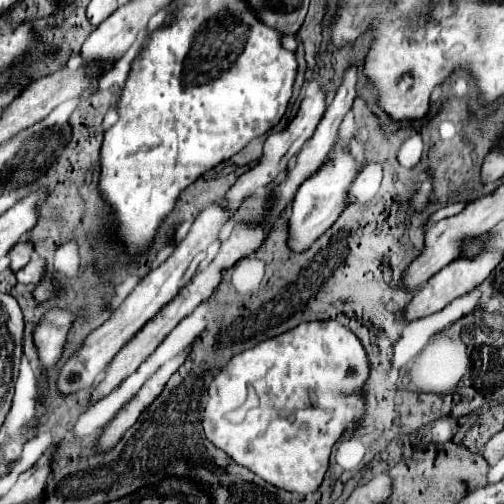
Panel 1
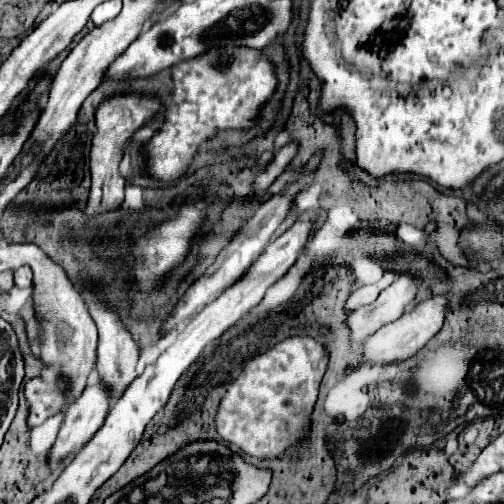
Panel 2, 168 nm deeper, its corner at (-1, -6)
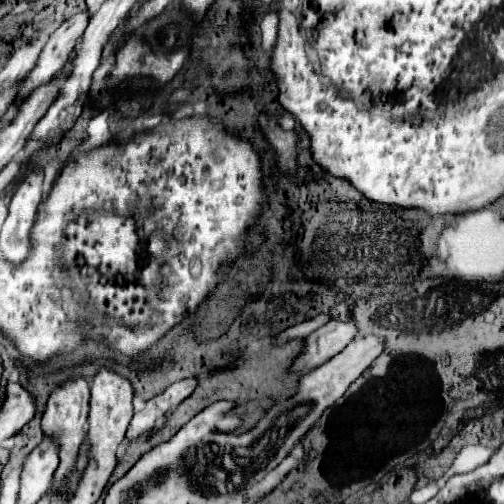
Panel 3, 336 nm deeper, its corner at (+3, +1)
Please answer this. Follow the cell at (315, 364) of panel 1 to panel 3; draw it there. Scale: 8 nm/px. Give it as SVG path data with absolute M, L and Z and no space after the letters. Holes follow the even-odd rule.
M228 412L228 414L224 414L224 418L216 424L216 428L218 428L218 432L234 432L236 428L240 428L242 420L244 420L244 416L240 416L240 414L236 414L236 412Z

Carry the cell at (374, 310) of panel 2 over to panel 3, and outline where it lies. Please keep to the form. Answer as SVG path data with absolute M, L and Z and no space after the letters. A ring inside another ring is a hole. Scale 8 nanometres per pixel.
M330 320L328 324L320 326L306 338L304 354L296 360L294 370L312 370L332 356L336 356L348 342L352 342L358 334L358 326L354 320Z

